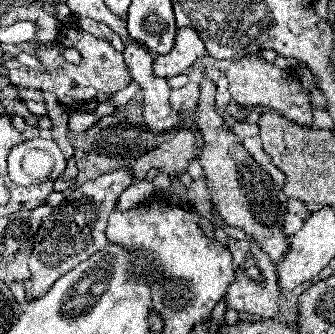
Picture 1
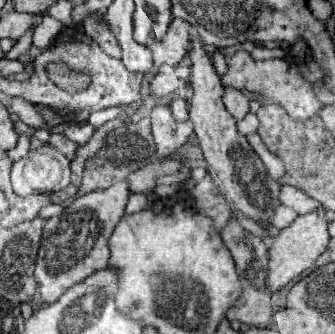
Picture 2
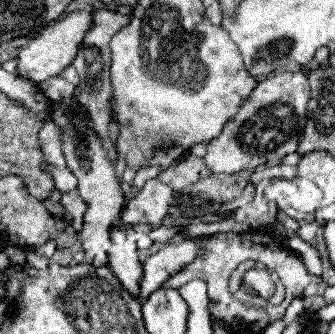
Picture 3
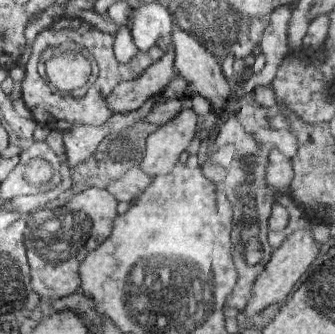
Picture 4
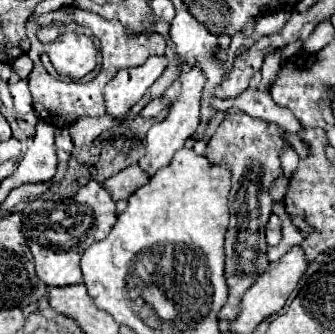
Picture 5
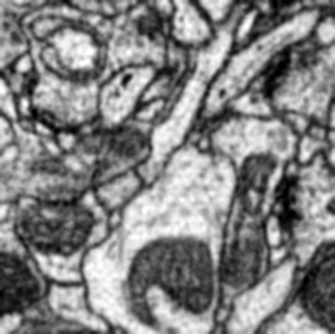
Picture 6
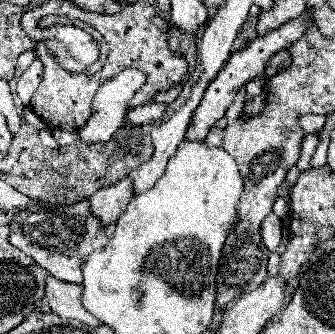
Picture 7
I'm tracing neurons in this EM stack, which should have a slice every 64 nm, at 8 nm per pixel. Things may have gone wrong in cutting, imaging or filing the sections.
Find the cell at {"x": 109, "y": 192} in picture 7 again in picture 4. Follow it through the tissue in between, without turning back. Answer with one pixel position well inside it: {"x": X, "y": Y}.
{"x": 127, "y": 189}

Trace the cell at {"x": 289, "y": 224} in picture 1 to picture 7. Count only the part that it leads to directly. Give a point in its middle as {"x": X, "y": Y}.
{"x": 271, "y": 228}

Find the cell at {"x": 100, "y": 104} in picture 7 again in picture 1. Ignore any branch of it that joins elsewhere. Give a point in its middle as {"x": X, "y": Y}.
{"x": 189, "y": 47}

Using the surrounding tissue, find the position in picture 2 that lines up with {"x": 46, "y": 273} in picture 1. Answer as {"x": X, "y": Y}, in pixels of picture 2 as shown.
{"x": 50, "y": 283}

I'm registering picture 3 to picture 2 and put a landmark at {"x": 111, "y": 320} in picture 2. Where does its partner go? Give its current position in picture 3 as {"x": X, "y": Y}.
{"x": 242, "y": 40}

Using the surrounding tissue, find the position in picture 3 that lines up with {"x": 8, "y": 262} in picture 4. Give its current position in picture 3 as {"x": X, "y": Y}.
{"x": 326, "y": 115}

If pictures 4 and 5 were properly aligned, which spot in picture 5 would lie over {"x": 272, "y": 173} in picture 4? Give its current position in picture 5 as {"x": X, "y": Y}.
{"x": 269, "y": 183}

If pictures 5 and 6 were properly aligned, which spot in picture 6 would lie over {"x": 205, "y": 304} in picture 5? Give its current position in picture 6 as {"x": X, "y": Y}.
{"x": 205, "y": 304}

